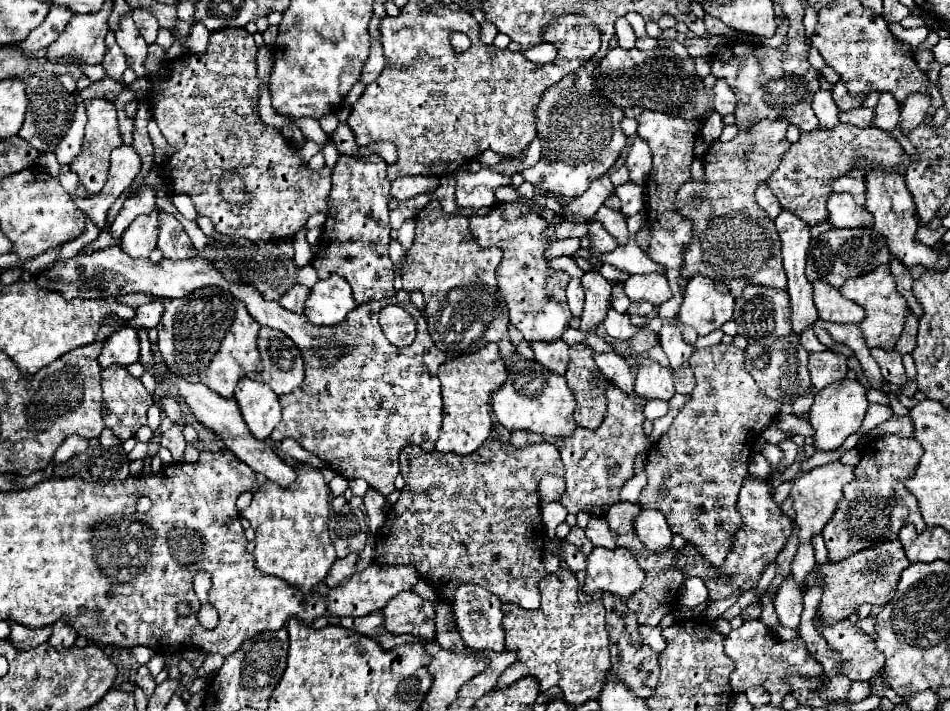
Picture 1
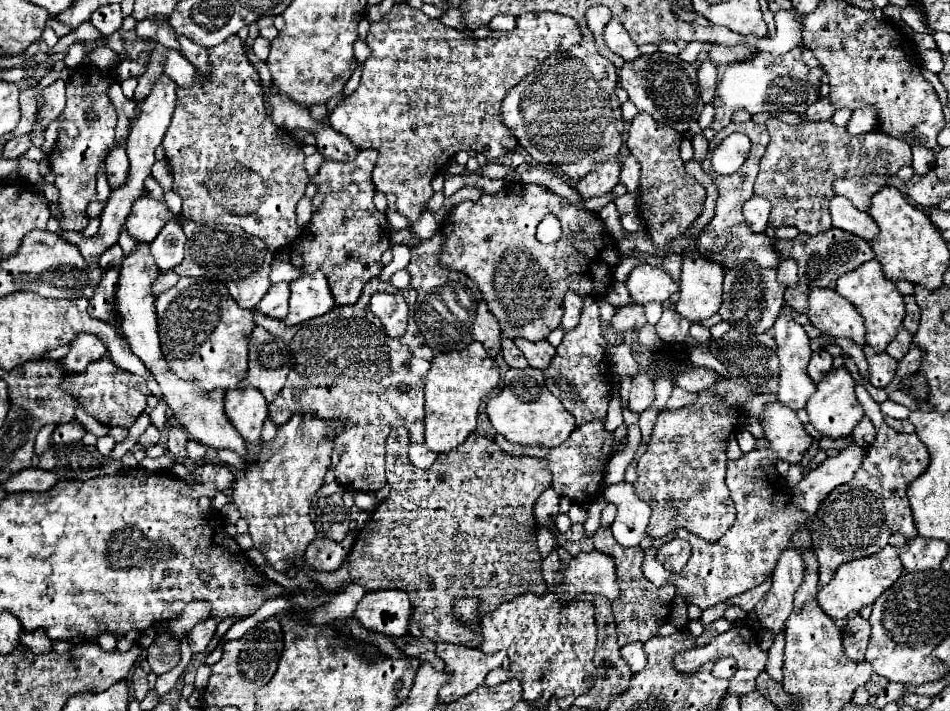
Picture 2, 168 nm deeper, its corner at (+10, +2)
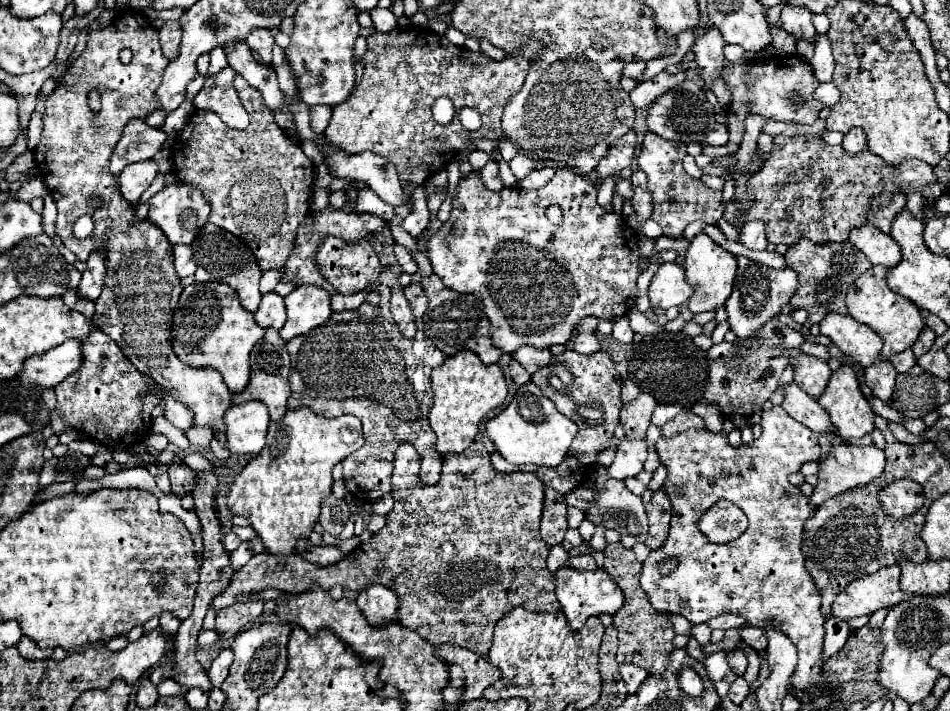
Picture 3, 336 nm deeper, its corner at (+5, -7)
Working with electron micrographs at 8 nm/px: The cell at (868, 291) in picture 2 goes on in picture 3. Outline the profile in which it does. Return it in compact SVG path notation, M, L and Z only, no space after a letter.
M871 266L865 274L859 276L859 280L855 280L855 284L851 284L847 292L847 308L851 318L871 326L883 338L881 358L885 360L897 352L911 348L919 338L919 334L923 332L923 328L927 326L919 308L907 298L895 294L887 286L887 268L879 268L879 266Z

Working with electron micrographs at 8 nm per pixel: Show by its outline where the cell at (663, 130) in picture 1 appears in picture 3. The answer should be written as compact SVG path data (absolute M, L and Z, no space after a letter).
M653 132L645 134L641 154L637 158L639 168L649 178L649 192L653 196L653 220L663 228L663 234L669 238L681 238L683 230L689 222L701 220L705 224L717 224L723 216L723 194L719 190L711 190L701 180L691 178L681 162L685 156L685 144L663 140Z

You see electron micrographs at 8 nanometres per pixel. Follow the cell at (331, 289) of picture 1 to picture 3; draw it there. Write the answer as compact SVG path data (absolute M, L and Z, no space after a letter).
M297 286L291 294L285 296L285 308L287 322L279 330L283 342L307 334L331 316L329 294L319 286Z

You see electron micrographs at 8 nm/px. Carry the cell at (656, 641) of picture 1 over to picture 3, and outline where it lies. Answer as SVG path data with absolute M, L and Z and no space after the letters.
M627 664L627 666L619 666L619 672L625 680L625 686L627 686L627 694L635 694L639 690L639 686L645 682L647 678L647 672L643 672L643 668L635 668L633 664Z

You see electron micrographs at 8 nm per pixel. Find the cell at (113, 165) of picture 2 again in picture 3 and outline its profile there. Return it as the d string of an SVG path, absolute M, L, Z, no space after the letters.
M143 160L143 162L135 162L135 164L129 164L119 176L117 176L117 182L119 182L119 188L121 188L121 194L125 196L125 200L129 200L131 204L137 204L141 194L149 188L149 184L155 180L159 168L157 168L157 162L155 160Z

